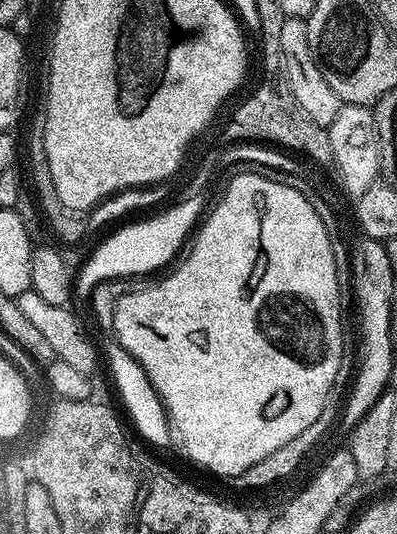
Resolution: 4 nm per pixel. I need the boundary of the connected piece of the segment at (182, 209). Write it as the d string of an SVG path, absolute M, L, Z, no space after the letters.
M192 193L189 195L192 195L189 199L184 199L181 203L174 204L169 211L164 211L161 215L154 216L153 219L144 219L141 223L132 223L129 227L124 227L121 231L114 232L89 257L88 264L81 271L78 271L79 290L81 287L84 293L88 293L96 283L104 280L144 277L150 273L147 271L156 271L163 263L169 262L168 264L171 264L177 258L176 250L180 246L182 246L181 248L185 246L186 240L193 234L198 220L206 211L204 199L200 196L203 194Z

